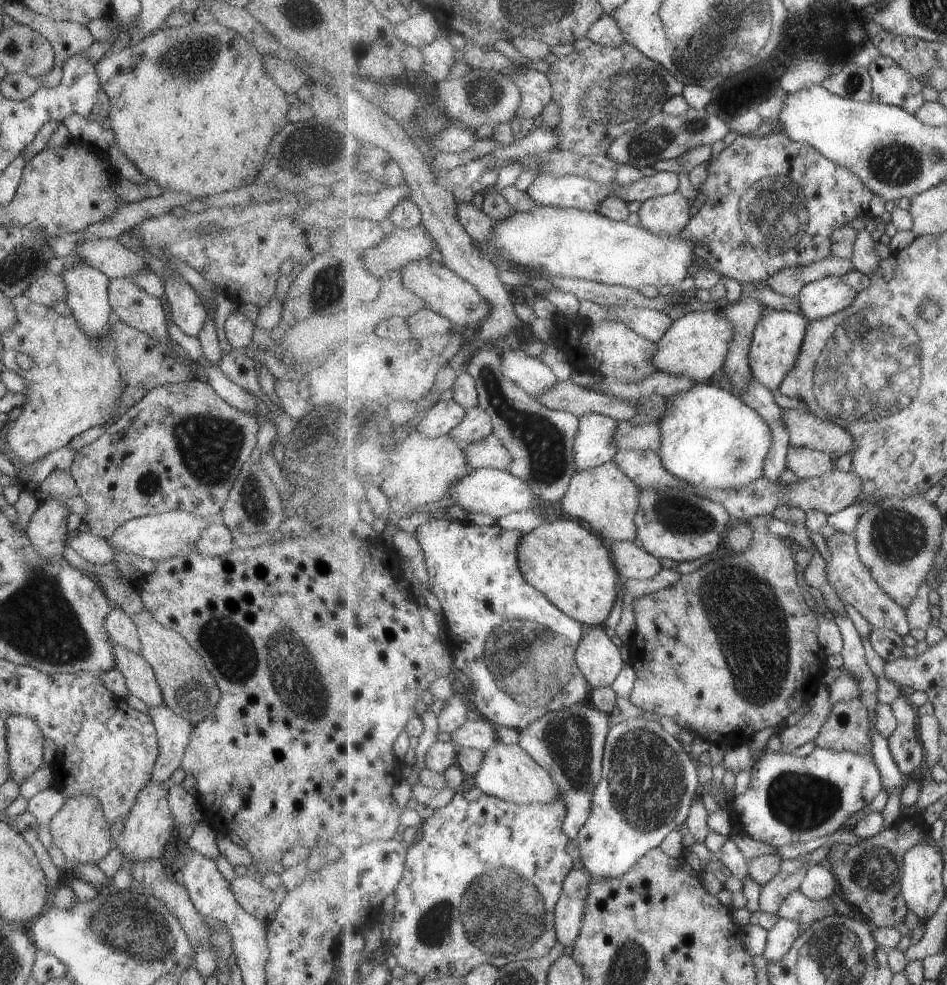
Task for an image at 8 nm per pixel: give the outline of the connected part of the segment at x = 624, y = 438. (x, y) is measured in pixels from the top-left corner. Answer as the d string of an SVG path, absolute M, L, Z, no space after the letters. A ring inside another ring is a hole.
M621 421L615 434L615 444L619 450L640 450L660 452L663 440L661 422L635 425L631 421Z

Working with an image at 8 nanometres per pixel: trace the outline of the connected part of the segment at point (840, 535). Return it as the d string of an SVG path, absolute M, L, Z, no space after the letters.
M835 531L831 537L826 538L826 544L832 553L826 563L826 578L841 602L855 608L874 628L892 630L903 636L909 634L911 626L907 620L906 608L879 586L871 569L861 560L856 533Z

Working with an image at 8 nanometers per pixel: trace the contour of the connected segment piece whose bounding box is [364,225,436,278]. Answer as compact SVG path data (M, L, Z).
M422 225L410 229L397 229L386 235L385 240L375 248L364 252L367 270L380 278L387 272L400 271L415 262L431 256L436 240Z

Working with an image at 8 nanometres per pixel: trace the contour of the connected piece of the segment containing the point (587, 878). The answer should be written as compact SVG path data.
M584 868L573 869L563 883L562 898L556 906L556 930L558 942L565 946L573 944L579 938L591 879L591 874Z

